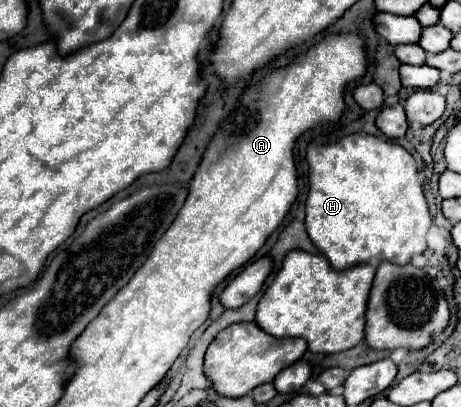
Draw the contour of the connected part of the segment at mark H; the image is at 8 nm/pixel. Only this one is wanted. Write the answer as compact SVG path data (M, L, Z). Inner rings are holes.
M354 132L332 144L310 144L306 148L306 162L310 166L306 230L318 252L328 258L332 268L344 270L362 262L384 260L392 264L408 264L414 254L422 254L426 250L426 232L432 224L432 216L426 210L416 160L400 144L384 136Z

